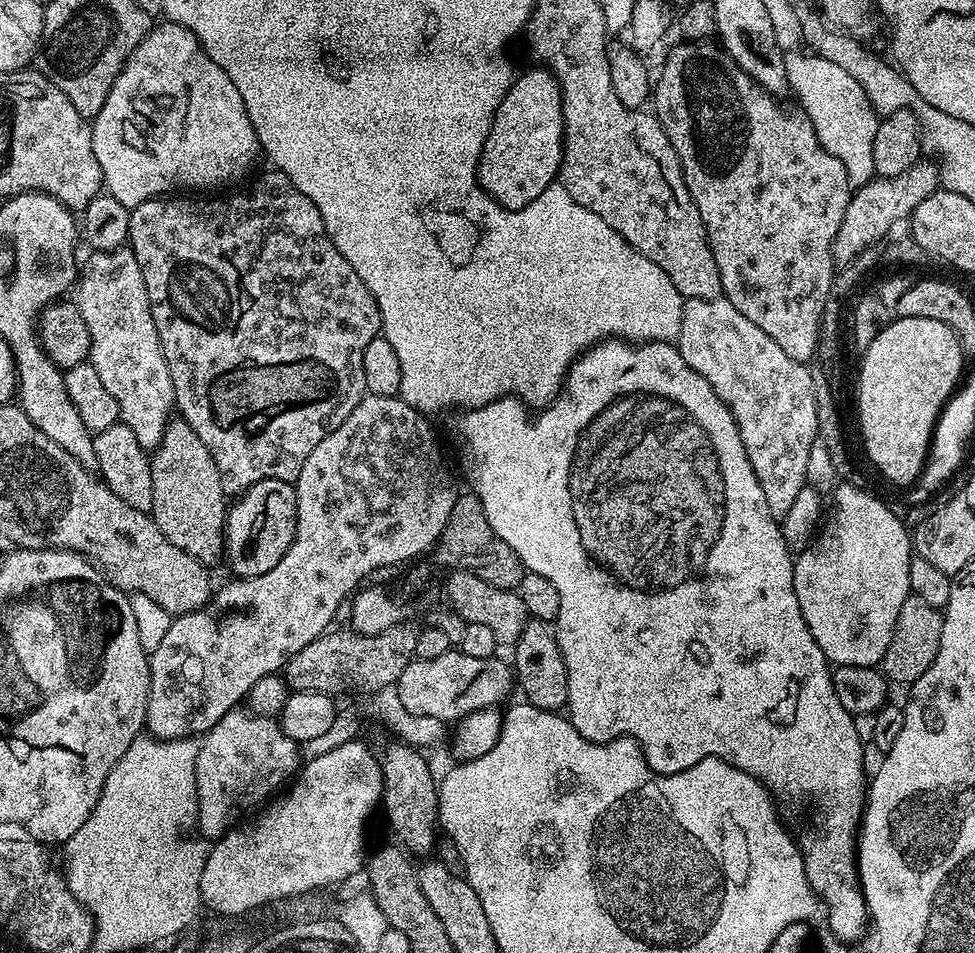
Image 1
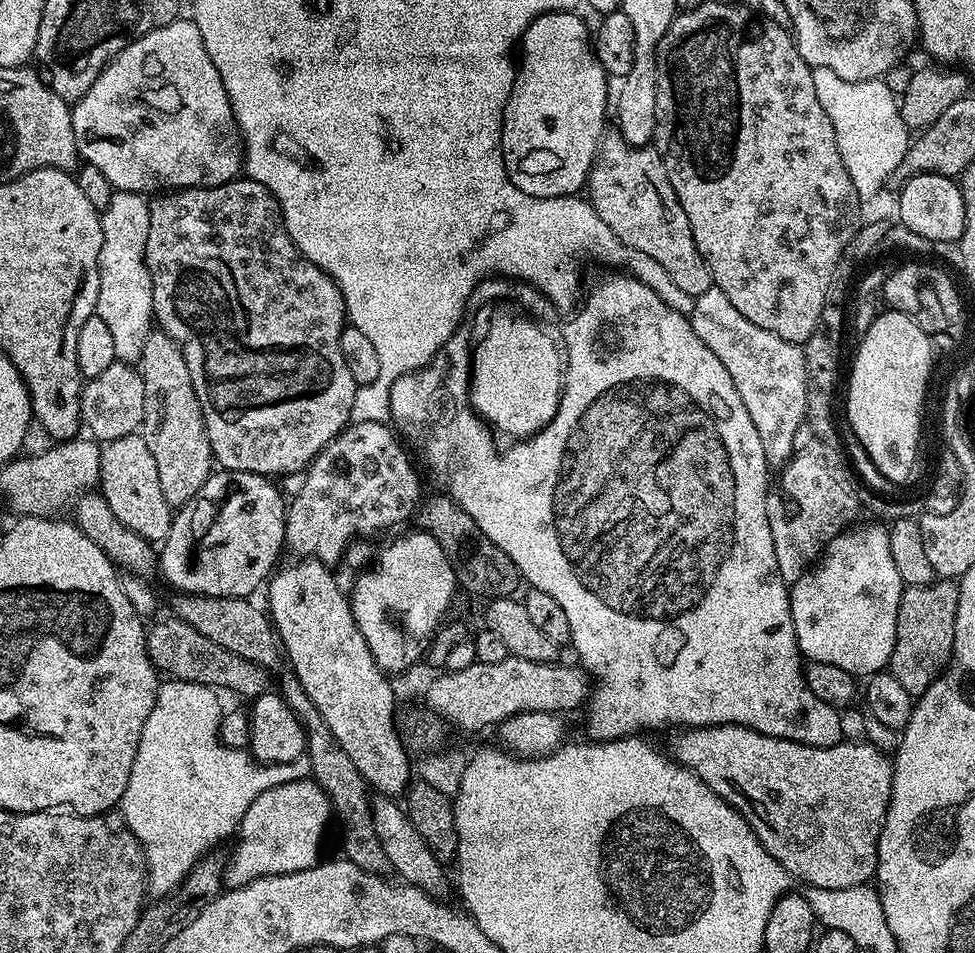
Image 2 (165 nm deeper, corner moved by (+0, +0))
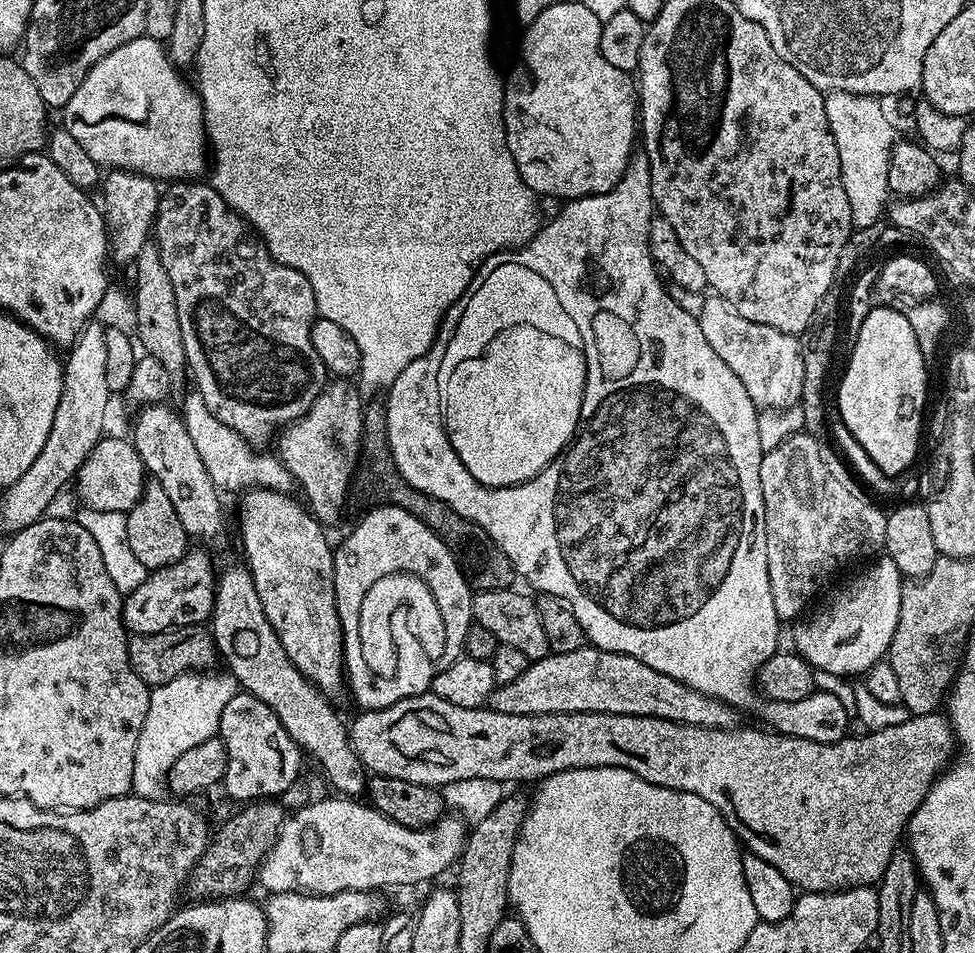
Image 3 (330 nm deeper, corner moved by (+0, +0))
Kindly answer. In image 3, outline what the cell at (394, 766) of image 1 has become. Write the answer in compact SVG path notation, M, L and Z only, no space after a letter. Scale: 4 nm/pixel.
M256 488L239 497L243 559L254 578L258 598L262 598L262 610L266 610L290 662L325 696L336 698L345 691L346 669L344 635L334 594L334 548L324 537L325 525L299 499L292 498L289 493Z

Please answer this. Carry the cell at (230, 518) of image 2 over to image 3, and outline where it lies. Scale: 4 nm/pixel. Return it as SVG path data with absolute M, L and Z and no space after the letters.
M189 550L178 562L149 571L148 577L135 590L123 597L124 627L132 636L169 632L172 628L200 626L211 617L216 597L217 569L204 552Z

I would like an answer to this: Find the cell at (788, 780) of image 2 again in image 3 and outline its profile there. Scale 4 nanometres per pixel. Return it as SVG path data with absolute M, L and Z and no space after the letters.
M431 690L410 698L402 698L402 702L394 702L394 706L386 706L382 710L361 711L359 715L360 717L350 724L348 737L352 740L352 748L358 754L358 758L373 777L398 778L440 790L448 783L459 782L463 779L488 778L501 782L508 782L508 780L539 782L545 780L547 776L554 775L555 772L565 772L571 768L625 768L654 786L698 794L698 798L709 800L723 814L725 822L743 841L749 853L772 863L774 868L784 874L796 890L804 892L838 892L846 888L872 886L879 882L883 878L883 872L891 860L892 853L896 851L905 835L908 819L914 814L914 810L918 810L918 806L931 790L936 777L949 767L954 756L954 749L957 747L956 738L952 734L952 725L948 723L947 715L940 710L921 716L909 715L908 720L902 722L901 725L889 726L877 732L869 731L864 737L847 735L836 744L810 742L806 738L797 736L781 736L779 732L771 730L762 732L758 728L743 728L743 726L703 728L702 726L686 726L662 718L646 718L630 714L606 714L605 712L563 712L541 716L502 714L492 711L488 706L482 708L454 706L454 702L446 698L438 698Z

